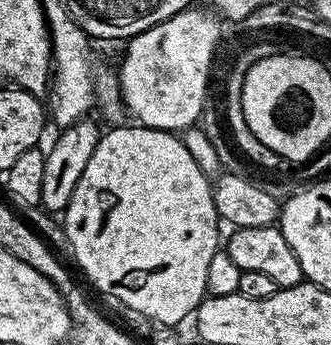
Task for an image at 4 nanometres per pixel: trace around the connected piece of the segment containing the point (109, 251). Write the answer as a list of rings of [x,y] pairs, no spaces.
[[[138,123],[120,124],[118,127],[111,127],[111,130],[100,136],[97,147],[85,163],[85,171],[81,171],[81,179],[77,179],[77,187],[73,187],[73,195],[67,200],[67,207],[61,217],[61,226],[67,233],[69,243],[72,244],[71,257],[73,261],[83,268],[83,273],[104,293],[112,297],[124,309],[132,309],[141,315],[145,315],[148,322],[160,325],[178,326],[178,321],[183,321],[192,316],[207,293],[205,275],[209,272],[209,259],[213,259],[215,253],[220,252],[221,237],[219,241],[219,212],[215,209],[215,194],[212,182],[208,174],[201,171],[201,167],[189,155],[189,151],[183,145],[182,140],[174,132],[166,129],[148,129],[146,125]]]

